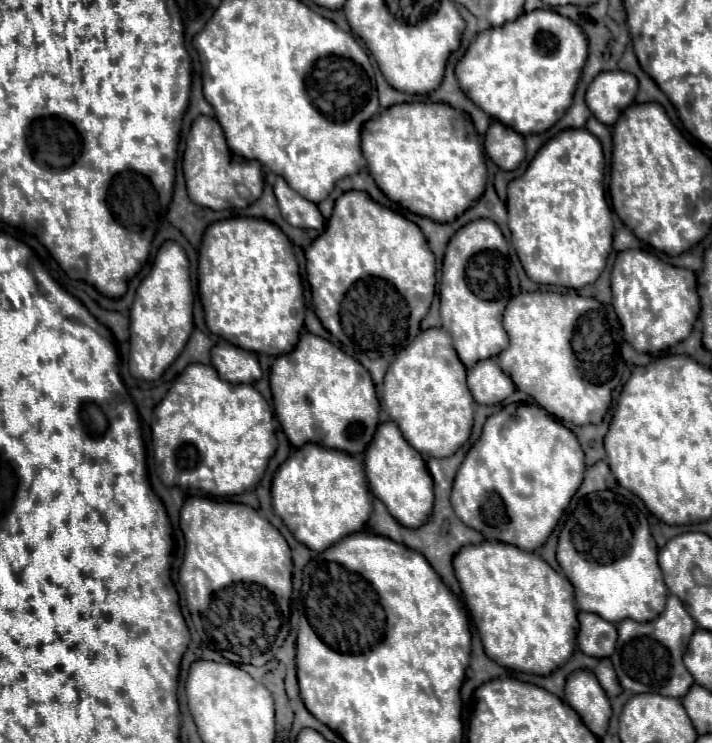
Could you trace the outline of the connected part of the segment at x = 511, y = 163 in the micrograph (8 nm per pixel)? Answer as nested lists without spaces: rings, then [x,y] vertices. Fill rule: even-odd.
[[[500,122],[490,124],[484,148],[486,154],[492,158],[492,162],[502,170],[516,170],[526,156],[524,138]]]

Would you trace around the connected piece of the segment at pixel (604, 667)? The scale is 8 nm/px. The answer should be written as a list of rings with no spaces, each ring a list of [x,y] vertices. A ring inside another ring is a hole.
[[[610,658],[600,660],[600,662],[598,662],[598,666],[594,668],[594,674],[598,676],[598,682],[602,684],[604,692],[606,692],[610,698],[614,698],[614,696],[618,694],[620,686],[618,686],[616,672],[614,672],[614,668],[612,668],[612,664],[610,664]]]

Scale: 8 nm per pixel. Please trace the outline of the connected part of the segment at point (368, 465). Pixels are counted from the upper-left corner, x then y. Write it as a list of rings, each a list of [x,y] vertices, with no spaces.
[[[394,422],[378,426],[378,436],[374,436],[374,444],[370,444],[370,448],[364,452],[364,468],[372,494],[384,502],[388,512],[402,526],[420,528],[430,520],[434,506],[432,476],[420,452],[410,448],[410,444],[406,444],[402,432]]]

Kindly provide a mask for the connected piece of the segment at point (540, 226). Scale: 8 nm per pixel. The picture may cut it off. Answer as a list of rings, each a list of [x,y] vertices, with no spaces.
[[[570,128],[546,142],[524,176],[508,184],[512,244],[536,284],[582,288],[598,280],[612,248],[612,210],[604,194],[602,144],[584,128]]]

